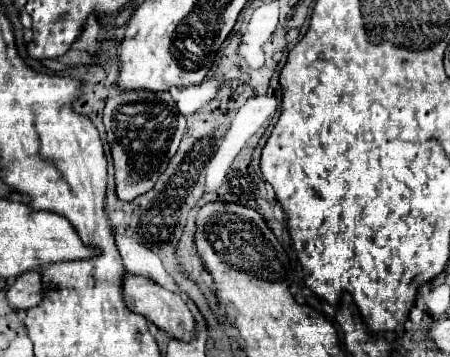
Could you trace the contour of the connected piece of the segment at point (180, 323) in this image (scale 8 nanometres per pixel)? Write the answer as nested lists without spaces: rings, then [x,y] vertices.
[[[126,273],[126,277],[124,277],[124,299],[126,299],[126,305],[128,305],[130,311],[144,315],[144,317],[150,319],[160,331],[166,331],[166,333],[170,333],[172,337],[182,339],[182,341],[192,341],[192,339],[196,339],[196,319],[194,319],[190,307],[186,305],[186,301],[180,297],[180,293],[168,291],[168,289],[160,287],[158,283],[146,279],[146,277]]]

